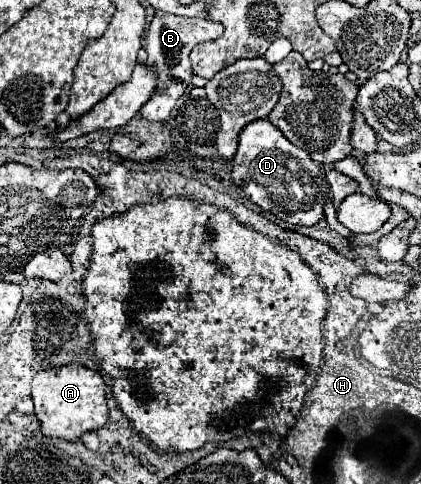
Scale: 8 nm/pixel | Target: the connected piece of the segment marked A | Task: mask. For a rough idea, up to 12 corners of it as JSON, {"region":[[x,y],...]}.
{"region":[[81,363],[33,377],[47,437],[107,423],[105,381]]}

